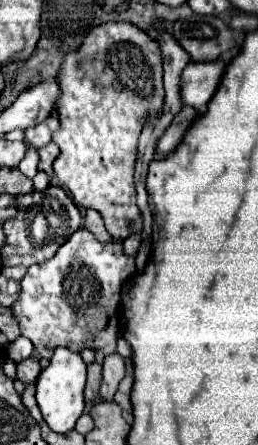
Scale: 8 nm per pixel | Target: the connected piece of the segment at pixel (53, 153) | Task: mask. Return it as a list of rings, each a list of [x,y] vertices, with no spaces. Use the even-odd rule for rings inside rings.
[[[50,143],[50,145],[42,147],[42,149],[40,149],[40,163],[38,163],[38,169],[44,171],[44,173],[48,173],[48,175],[52,175],[52,163],[54,163],[54,159],[56,159],[58,155],[60,155],[58,145]]]

